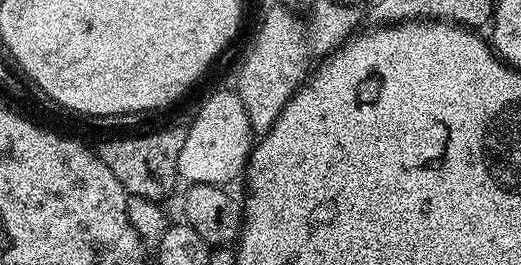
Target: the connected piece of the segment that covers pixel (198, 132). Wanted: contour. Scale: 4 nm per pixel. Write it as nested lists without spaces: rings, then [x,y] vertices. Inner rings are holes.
[[[194,114],[188,124],[183,153],[179,153],[177,174],[186,184],[216,183],[229,185],[244,172],[249,152],[255,146],[255,132],[249,119],[198,119]]]

